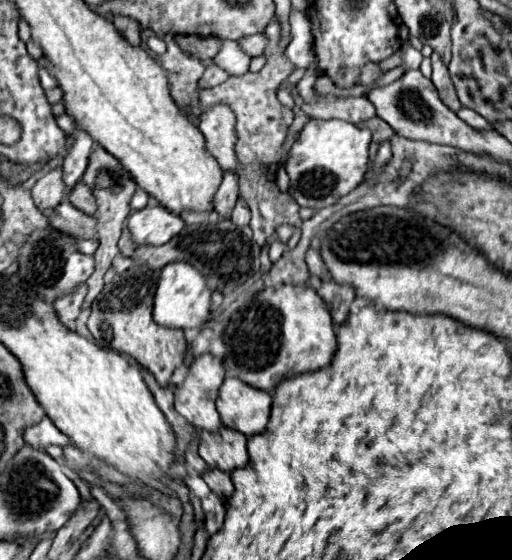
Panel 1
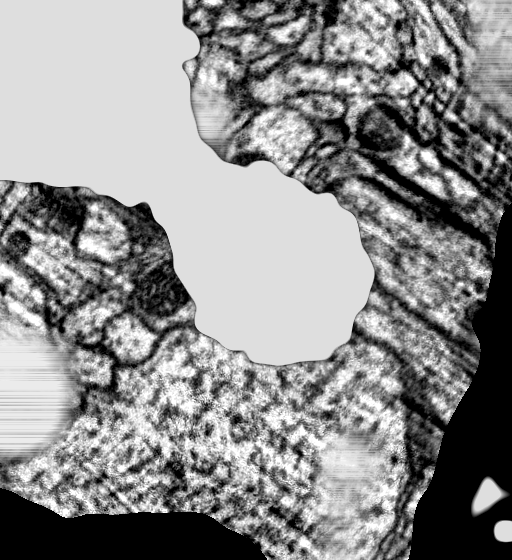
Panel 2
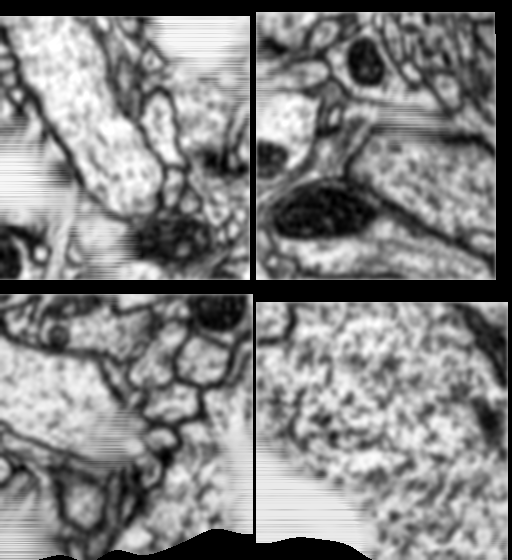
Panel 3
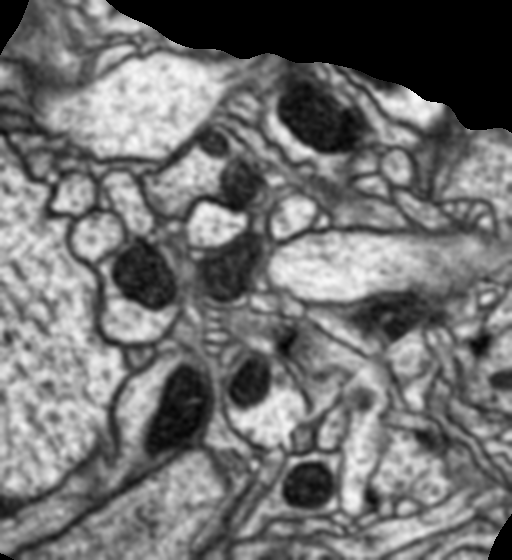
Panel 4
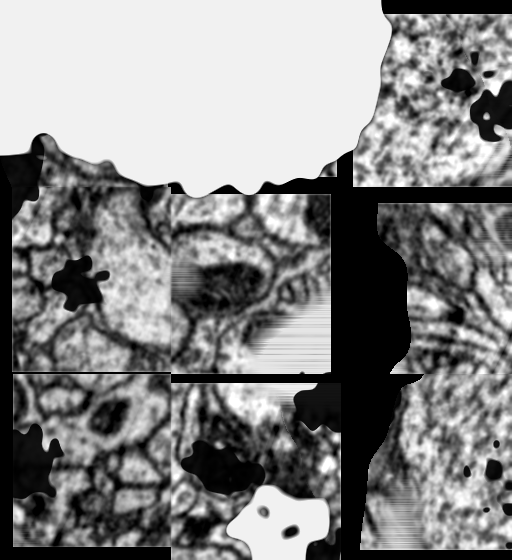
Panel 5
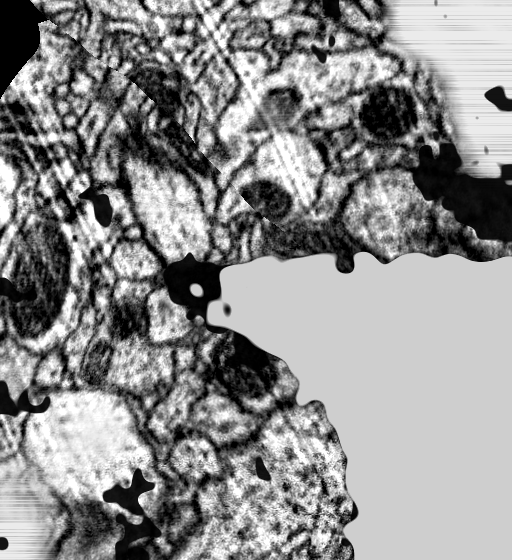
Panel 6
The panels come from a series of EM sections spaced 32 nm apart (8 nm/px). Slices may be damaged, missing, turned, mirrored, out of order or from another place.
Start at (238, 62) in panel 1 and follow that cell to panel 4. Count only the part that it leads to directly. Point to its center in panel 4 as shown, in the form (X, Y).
(415, 395)

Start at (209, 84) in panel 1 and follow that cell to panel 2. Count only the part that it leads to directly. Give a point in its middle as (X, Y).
(198, 25)

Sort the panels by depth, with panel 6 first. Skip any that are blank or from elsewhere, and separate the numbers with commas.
6, 5, 4, 2, 3, 1

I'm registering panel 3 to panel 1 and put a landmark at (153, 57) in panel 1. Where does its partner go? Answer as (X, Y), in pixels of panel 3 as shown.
(99, 34)

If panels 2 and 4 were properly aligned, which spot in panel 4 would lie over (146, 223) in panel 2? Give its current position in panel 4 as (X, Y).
(218, 266)

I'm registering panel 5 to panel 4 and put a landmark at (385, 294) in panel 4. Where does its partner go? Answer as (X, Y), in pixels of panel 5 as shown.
(245, 434)

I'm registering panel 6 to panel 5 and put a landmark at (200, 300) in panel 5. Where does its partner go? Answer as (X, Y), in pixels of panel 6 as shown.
(335, 243)

